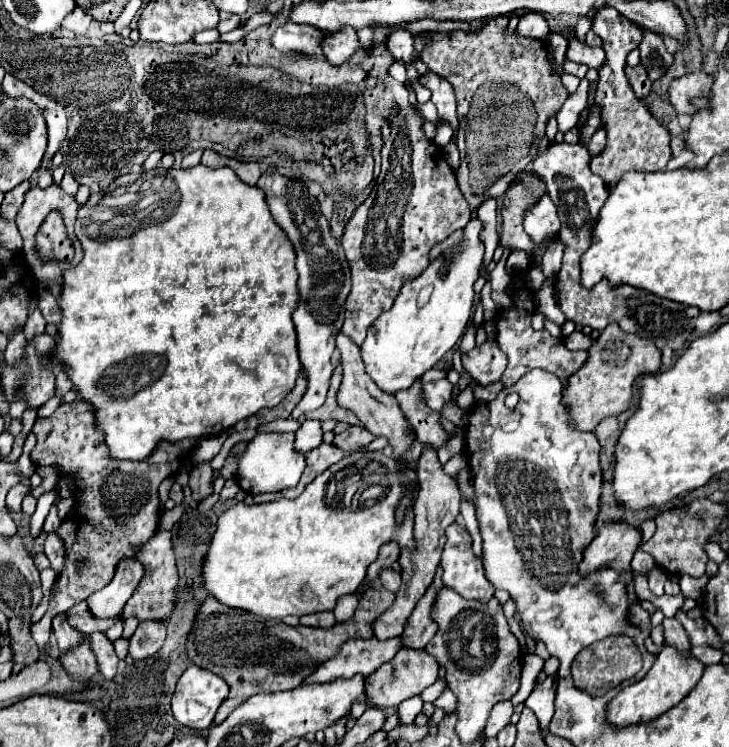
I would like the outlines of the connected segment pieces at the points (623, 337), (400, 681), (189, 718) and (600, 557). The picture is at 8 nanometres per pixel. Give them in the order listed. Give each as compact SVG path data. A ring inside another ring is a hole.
M609 323L589 349L585 365L569 379L563 389L563 405L573 417L573 427L579 431L595 431L595 427L611 415L619 415L631 407L633 383L641 375L657 373L661 367L661 351L647 339L621 333L615 323ZM621 349L629 355L621 361Z
M401 649L395 655L395 661L391 659L383 663L375 673L367 677L367 695L371 699L371 705L377 705L381 709L397 707L401 701L419 695L425 687L435 683L437 671L439 671L439 663L425 649Z
M191 663L177 681L171 709L181 725L201 731L213 723L213 717L227 695L229 685L223 677Z
M613 521L603 525L597 531L597 537L585 549L585 557L579 565L579 571L585 575L613 567L617 571L631 571L631 559L639 547L641 531L633 529L627 521Z

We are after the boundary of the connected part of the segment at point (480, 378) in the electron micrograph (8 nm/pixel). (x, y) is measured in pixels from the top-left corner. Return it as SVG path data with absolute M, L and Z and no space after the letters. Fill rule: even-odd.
M487 339L483 345L463 355L463 367L481 387L485 387L501 379L507 367L507 357L501 353L495 341Z

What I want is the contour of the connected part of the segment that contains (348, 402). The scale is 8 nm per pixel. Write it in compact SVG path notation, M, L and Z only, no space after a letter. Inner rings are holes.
M337 335L337 349L341 353L341 365L345 365L345 371L343 371L343 381L341 381L341 387L339 387L339 393L337 393L337 403L349 411L353 411L361 423L377 437L387 437L389 443L393 445L393 457L399 459L401 453L405 453L409 449L409 445L415 441L415 437L407 437L407 429L411 429L411 425L407 423L407 419L403 417L401 409L399 409L399 403L393 395L385 395L381 393L381 389L377 389L377 385L373 385L373 379L365 373L365 367L363 367L363 361L361 361L361 353L359 353L359 347L345 335Z

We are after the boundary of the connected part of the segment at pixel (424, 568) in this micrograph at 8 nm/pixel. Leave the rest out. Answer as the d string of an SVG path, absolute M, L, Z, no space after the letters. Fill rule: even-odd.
M433 447L423 449L419 461L417 461L417 475L421 483L421 491L415 499L415 539L417 539L417 549L407 551L403 549L399 555L399 565L403 567L403 585L395 597L395 603L377 619L375 625L375 637L377 639L391 639L403 633L409 615L413 613L417 601L423 597L427 587L431 585L435 577L435 569L441 561L443 545L445 545L445 529L455 523L455 517L459 515L459 505L461 505L461 495L457 489L457 483L453 477L449 477L443 471L443 465L437 459L437 451Z

